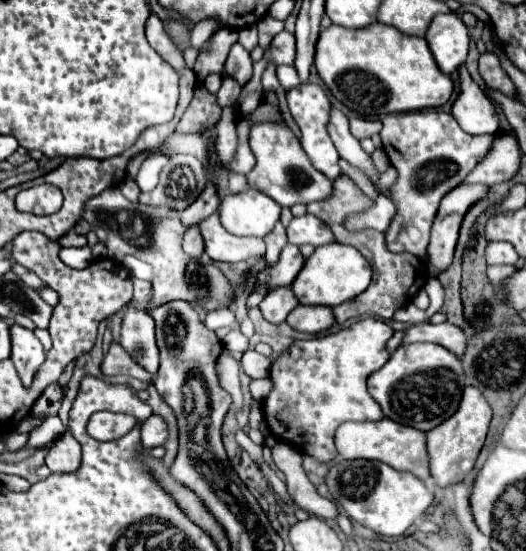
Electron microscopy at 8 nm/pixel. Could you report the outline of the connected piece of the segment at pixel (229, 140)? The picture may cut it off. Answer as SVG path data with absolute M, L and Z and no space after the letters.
M223 108L223 116L217 124L217 150L223 160L229 160L235 146L237 146L237 134L235 134L235 118L233 108Z

